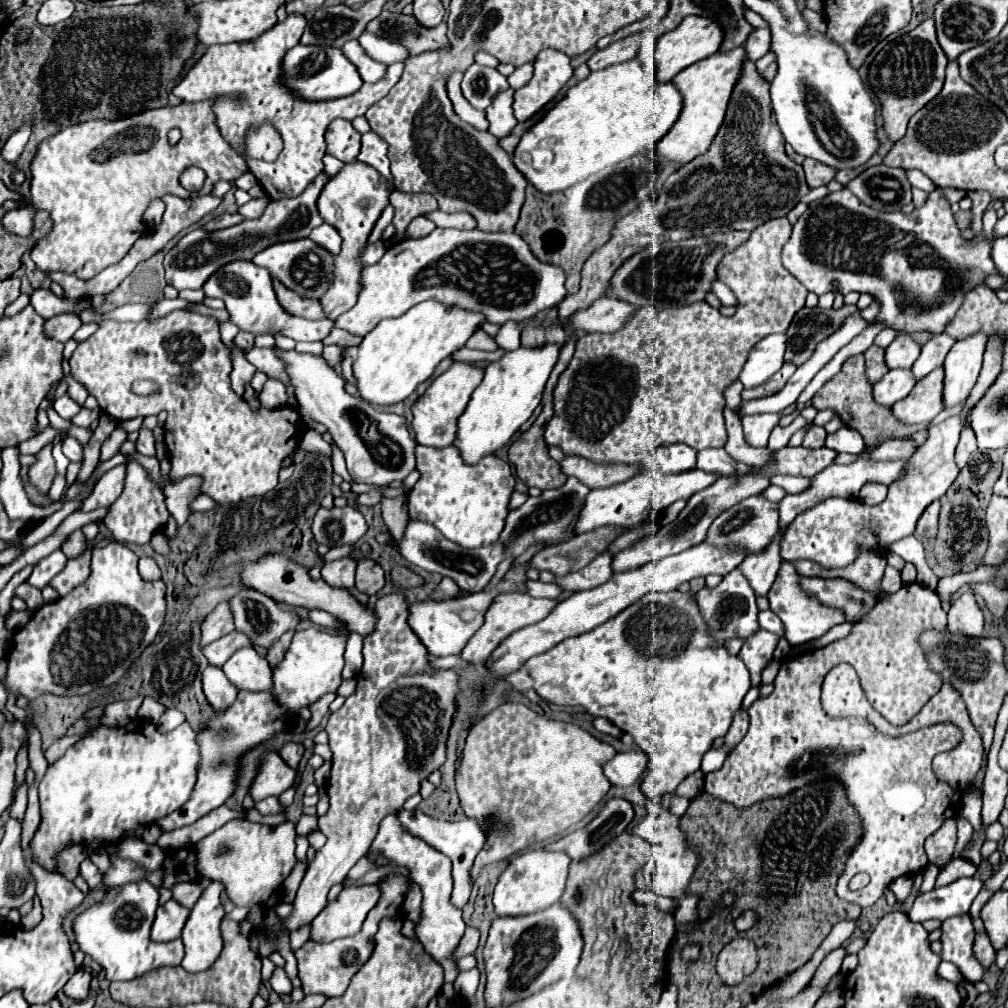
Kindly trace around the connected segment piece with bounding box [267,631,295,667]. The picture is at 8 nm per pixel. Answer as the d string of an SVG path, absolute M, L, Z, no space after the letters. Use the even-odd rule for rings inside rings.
M287 631L287 633L285 633L285 635L283 635L283 637L269 649L267 661L269 661L271 667L277 667L277 665L283 661L283 657L285 657L289 645L291 645L291 637L293 637L293 633L295 633L295 631Z

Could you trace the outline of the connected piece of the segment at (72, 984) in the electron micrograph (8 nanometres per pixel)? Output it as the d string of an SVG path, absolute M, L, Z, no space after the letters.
M77 969L77 973L71 977L71 981L67 981L67 985L63 987L63 991L77 1001L87 999L89 995L89 985L91 985L91 973L87 973L85 969Z

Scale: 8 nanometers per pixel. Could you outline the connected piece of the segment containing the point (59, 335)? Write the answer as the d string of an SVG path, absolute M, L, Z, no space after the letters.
M61 313L61 315L55 315L55 317L47 319L45 333L51 339L67 343L79 327L81 327L81 319L79 319L77 313Z

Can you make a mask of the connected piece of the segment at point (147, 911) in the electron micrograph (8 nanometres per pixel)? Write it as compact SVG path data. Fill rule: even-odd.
M133 881L123 887L113 887L105 893L103 901L79 913L73 921L73 933L79 949L93 957L107 973L109 981L129 981L151 969L163 965L179 965L183 959L183 941L151 943L149 929L157 909L159 891L149 881Z

